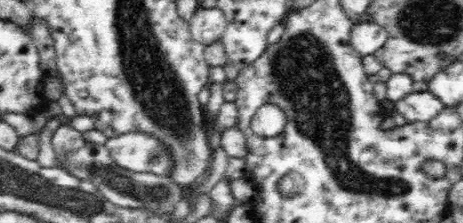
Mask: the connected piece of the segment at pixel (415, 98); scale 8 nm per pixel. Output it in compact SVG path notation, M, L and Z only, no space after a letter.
M429 90L411 92L395 102L399 114L407 121L429 121L435 117L444 107L444 103L435 97Z

